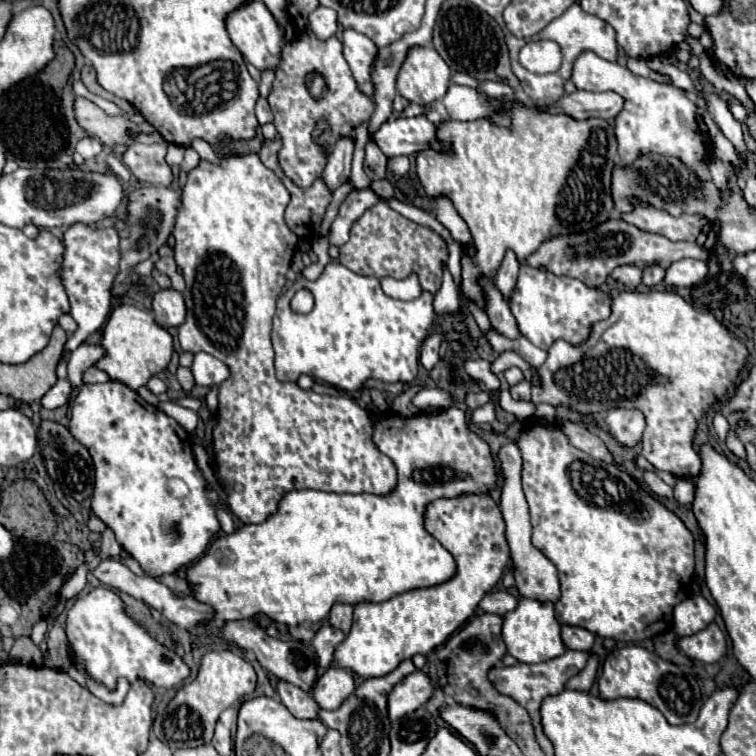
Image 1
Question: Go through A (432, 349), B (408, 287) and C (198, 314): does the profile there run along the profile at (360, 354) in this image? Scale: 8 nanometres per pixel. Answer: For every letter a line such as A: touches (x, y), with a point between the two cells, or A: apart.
A: touches (419, 353)
B: touches (397, 298)
C: touches (273, 348)

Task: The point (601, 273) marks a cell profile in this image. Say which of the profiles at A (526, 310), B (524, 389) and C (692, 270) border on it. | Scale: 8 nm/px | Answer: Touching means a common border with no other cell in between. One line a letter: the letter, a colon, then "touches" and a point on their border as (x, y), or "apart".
A: touches (563, 274)
B: apart
C: touches (686, 257)

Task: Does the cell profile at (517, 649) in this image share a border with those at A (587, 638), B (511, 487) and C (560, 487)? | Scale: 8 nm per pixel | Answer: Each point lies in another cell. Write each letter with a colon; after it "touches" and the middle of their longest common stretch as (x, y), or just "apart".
A: touches (561, 638)
B: touches (536, 600)
C: touches (555, 615)

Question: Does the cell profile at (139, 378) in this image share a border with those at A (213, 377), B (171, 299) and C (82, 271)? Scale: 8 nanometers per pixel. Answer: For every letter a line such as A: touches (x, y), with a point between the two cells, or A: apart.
A: apart
B: touches (156, 322)
C: touches (107, 316)

